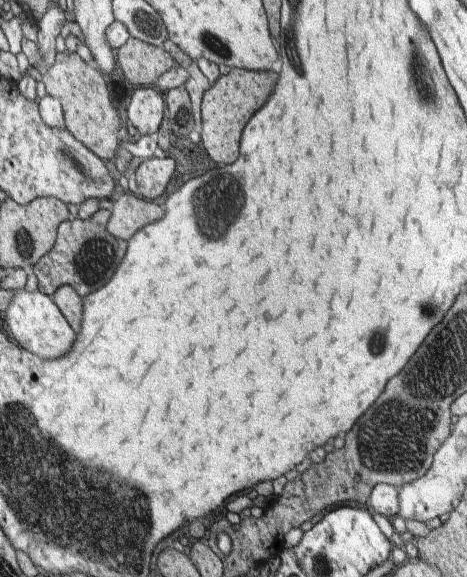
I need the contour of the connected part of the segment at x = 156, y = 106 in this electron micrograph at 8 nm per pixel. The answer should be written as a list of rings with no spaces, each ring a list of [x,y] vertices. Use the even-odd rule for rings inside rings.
[[[136,87],[128,104],[127,119],[136,127],[139,133],[154,135],[164,121],[166,102],[164,93],[153,87]]]

